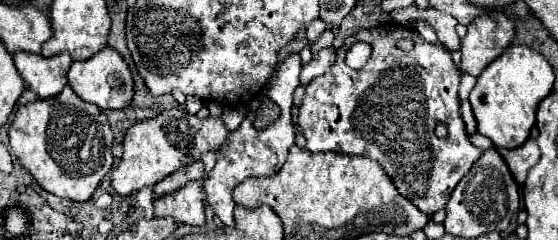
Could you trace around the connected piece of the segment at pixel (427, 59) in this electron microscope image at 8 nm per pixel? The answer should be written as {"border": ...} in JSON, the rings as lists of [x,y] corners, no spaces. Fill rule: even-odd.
{"border":[[[400,25],[362,29],[344,41],[344,45],[338,49],[338,59],[332,69],[306,85],[306,97],[300,105],[298,115],[298,127],[306,137],[306,149],[312,153],[342,151],[348,155],[362,155],[378,161],[406,199],[410,199],[422,213],[434,215],[446,207],[450,193],[458,181],[484,153],[484,149],[470,143],[470,137],[466,133],[466,125],[460,115],[458,81],[460,71],[450,53],[438,45],[426,43],[418,33],[402,29]],[[402,39],[410,39],[412,49],[402,49],[398,45]],[[356,41],[370,43],[372,55],[362,69],[348,69],[344,57]],[[438,121],[448,125],[448,139],[438,139],[434,135]]]}

